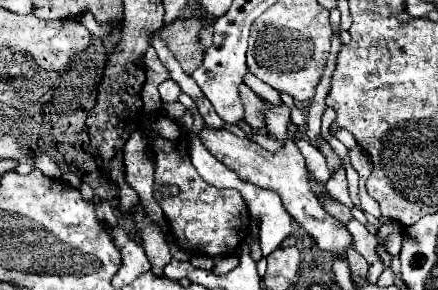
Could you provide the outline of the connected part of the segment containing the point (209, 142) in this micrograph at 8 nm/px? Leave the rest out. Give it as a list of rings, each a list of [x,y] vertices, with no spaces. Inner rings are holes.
[[[205,126],[199,138],[205,144],[205,148],[213,156],[217,156],[217,160],[221,160],[225,166],[229,166],[233,172],[237,172],[239,178],[243,178],[255,186],[275,190],[281,196],[281,200],[283,200],[287,212],[293,216],[293,220],[315,238],[315,242],[321,250],[343,256],[345,244],[351,246],[353,238],[351,238],[349,230],[339,220],[335,220],[331,214],[327,214],[323,210],[323,206],[319,204],[319,200],[315,198],[315,194],[311,192],[305,158],[293,140],[285,140],[285,146],[279,152],[267,152],[257,142],[253,142],[249,138],[239,138],[239,136],[231,134],[229,130],[211,130]]]

